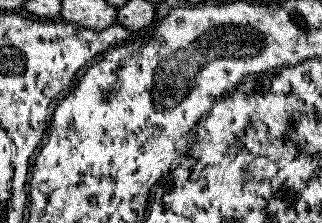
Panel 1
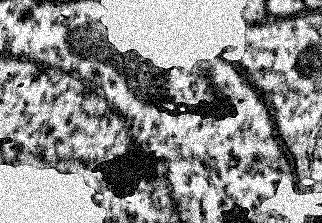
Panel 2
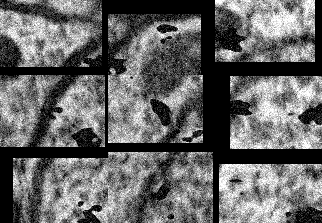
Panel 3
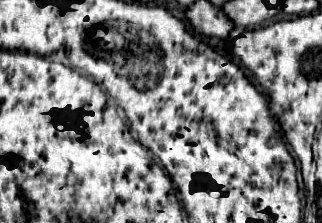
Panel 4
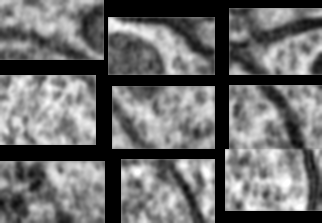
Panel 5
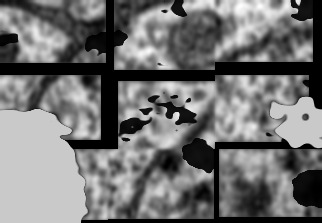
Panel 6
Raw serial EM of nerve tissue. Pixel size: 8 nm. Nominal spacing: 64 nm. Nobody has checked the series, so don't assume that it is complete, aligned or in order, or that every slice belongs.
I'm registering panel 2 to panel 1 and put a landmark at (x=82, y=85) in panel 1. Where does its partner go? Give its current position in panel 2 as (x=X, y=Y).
(x=239, y=85)

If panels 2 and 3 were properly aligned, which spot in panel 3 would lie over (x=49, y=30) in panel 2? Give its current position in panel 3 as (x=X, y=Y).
(x=265, y=17)

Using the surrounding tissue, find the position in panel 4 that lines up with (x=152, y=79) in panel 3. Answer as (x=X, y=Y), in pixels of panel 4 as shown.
(x=157, y=86)

